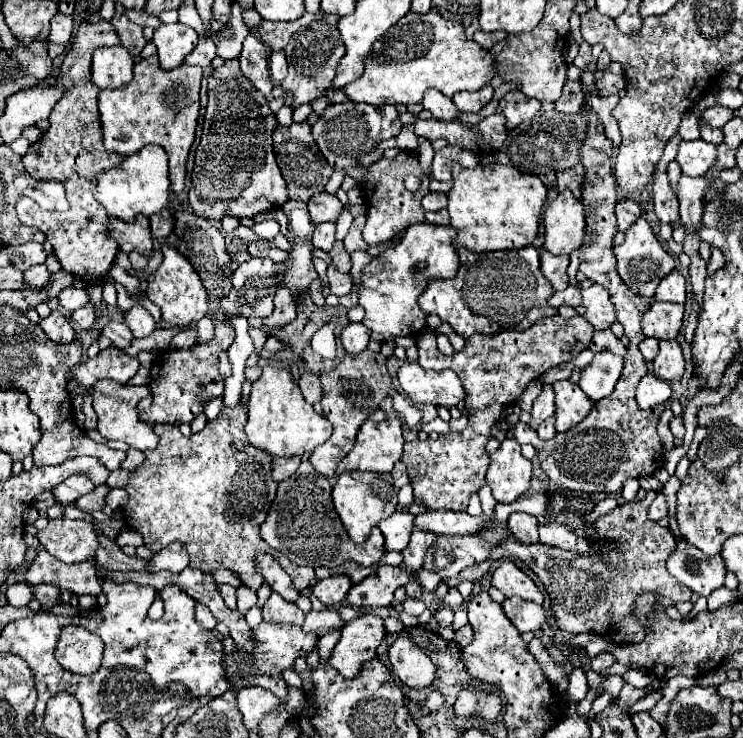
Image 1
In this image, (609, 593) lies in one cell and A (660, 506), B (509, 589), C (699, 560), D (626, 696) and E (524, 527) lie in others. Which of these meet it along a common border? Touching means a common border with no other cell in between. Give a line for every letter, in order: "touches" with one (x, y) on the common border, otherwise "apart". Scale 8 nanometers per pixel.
A: touches (648, 509)
B: touches (506, 559)
C: touches (671, 574)
D: apart
E: touches (524, 542)

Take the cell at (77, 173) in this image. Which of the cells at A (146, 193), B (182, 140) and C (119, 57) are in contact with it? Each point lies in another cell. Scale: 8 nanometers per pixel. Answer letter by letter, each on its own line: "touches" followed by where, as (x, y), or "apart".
A: touches (95, 185)
B: touches (101, 129)
C: touches (91, 63)

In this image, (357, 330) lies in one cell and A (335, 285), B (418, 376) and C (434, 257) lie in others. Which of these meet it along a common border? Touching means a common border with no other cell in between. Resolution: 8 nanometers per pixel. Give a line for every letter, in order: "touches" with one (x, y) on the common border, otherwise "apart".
A: apart
B: apart
C: touches (367, 328)

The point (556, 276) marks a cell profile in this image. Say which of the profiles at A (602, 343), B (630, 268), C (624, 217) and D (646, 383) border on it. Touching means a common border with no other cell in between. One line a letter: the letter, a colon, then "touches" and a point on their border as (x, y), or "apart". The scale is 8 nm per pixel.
A: apart
B: apart
C: apart
D: apart

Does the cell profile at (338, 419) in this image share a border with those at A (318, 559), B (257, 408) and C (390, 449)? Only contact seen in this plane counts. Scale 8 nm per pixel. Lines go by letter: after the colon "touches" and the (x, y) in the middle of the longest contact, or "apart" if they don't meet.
A: touches (319, 472)
B: touches (329, 436)
C: touches (351, 448)

